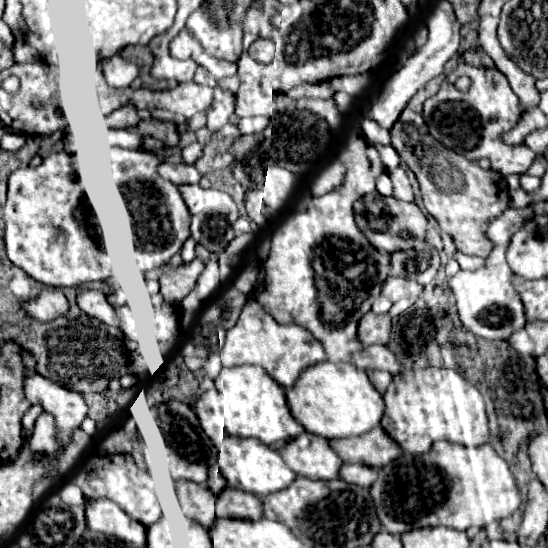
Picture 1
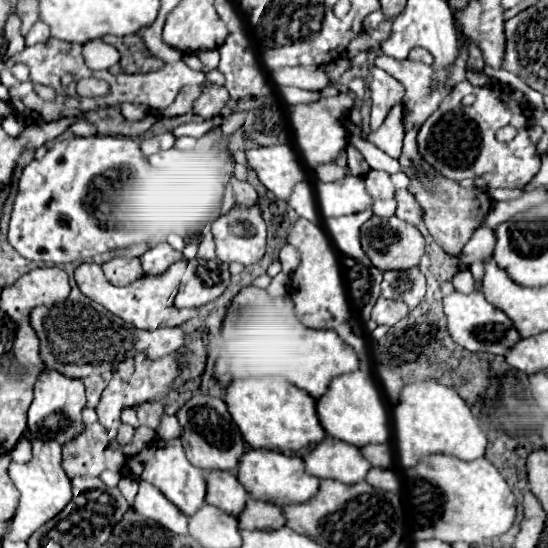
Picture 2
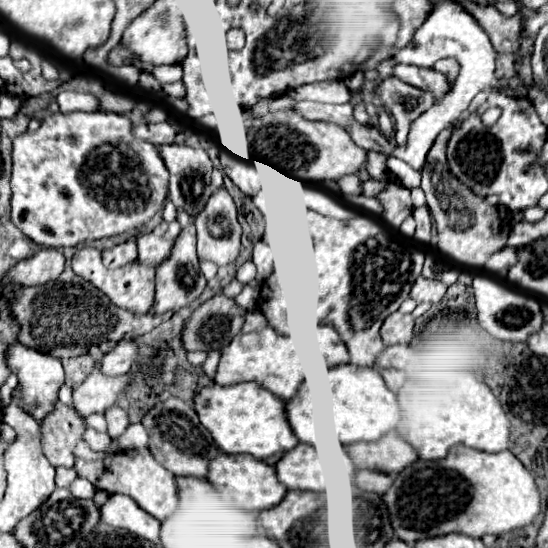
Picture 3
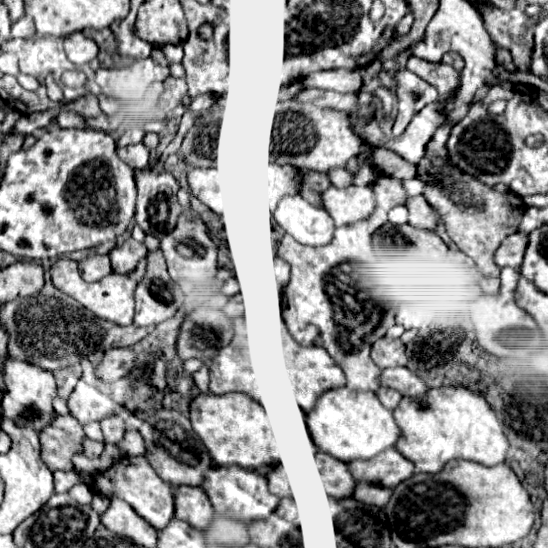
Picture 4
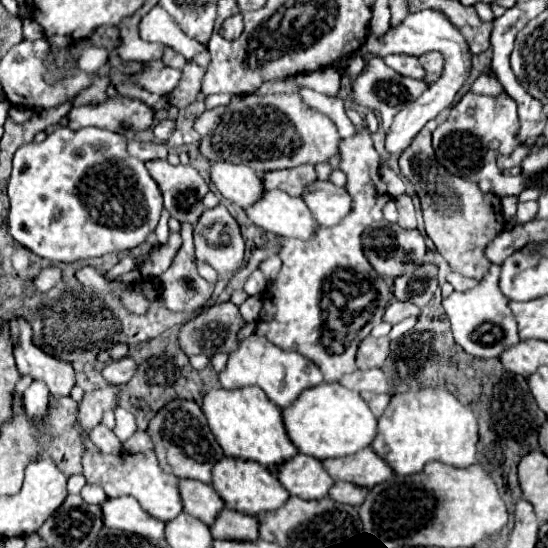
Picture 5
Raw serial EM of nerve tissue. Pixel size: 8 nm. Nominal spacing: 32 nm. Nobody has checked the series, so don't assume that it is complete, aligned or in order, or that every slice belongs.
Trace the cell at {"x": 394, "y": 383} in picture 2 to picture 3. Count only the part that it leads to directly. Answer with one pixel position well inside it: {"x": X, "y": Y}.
{"x": 402, "y": 357}

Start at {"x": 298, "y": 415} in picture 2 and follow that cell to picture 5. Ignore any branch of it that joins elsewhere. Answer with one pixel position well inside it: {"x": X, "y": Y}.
{"x": 245, "y": 423}

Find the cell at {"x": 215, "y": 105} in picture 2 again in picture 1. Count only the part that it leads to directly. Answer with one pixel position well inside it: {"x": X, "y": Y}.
{"x": 224, "y": 103}

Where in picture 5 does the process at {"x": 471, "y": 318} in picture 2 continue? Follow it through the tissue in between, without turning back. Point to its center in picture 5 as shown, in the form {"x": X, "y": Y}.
{"x": 481, "y": 323}

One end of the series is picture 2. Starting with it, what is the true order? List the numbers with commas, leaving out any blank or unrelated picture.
2, 4, 3, 1, 5

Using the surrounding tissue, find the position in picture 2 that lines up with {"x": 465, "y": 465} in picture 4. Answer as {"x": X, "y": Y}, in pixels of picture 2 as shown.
{"x": 438, "y": 460}

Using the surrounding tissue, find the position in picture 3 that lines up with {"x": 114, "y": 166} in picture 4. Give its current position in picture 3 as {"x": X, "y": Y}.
{"x": 136, "y": 146}

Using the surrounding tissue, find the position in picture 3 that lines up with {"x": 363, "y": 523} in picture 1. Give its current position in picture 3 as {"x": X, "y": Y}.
{"x": 372, "y": 530}

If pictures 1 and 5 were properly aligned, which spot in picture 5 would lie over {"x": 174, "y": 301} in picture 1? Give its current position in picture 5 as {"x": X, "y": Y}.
{"x": 151, "y": 278}

